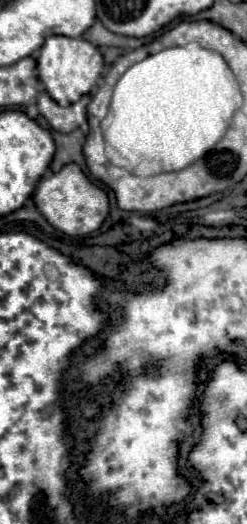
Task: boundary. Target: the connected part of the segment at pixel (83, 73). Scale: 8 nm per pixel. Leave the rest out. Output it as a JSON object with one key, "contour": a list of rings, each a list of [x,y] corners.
{"contour":[[[49,36],[49,40],[45,40],[45,44],[39,50],[37,70],[39,70],[39,80],[45,84],[49,96],[57,104],[69,106],[77,102],[83,94],[89,94],[89,90],[97,84],[103,72],[103,56],[97,46],[93,46],[83,38]]]}

